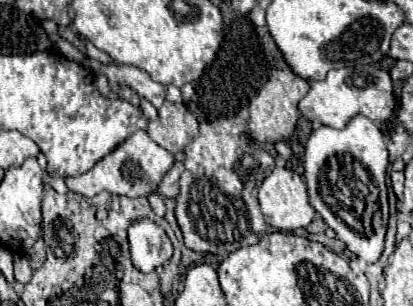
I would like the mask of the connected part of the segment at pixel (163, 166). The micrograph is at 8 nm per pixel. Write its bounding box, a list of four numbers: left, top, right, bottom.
[66,131,174,197]

